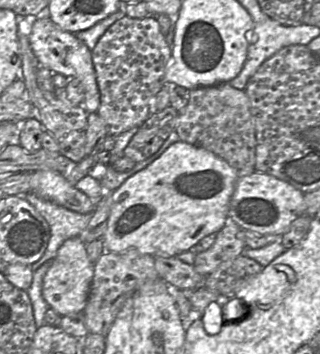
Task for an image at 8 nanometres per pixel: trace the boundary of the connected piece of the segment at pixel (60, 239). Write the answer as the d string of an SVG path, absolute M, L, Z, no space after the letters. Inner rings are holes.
M35 193L18 194L24 197L48 222L50 226L50 240L44 255L31 265L36 271L41 265L52 261L61 245L68 239L79 237L92 218L92 213L81 214L43 199Z

